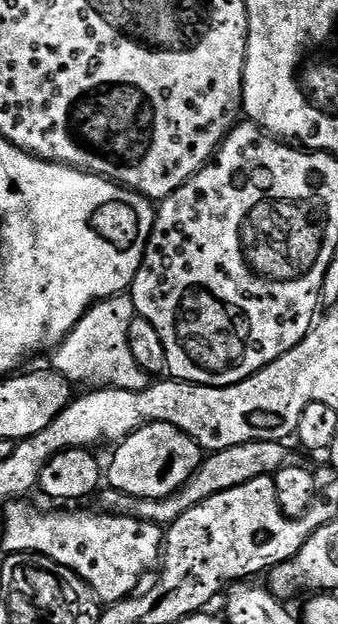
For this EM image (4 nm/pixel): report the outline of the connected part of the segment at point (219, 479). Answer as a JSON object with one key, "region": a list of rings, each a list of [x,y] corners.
{"region":[[[253,440],[249,444],[237,444],[233,448],[216,450],[208,453],[202,459],[195,474],[187,483],[180,487],[175,494],[167,495],[161,499],[134,498],[133,495],[123,494],[119,490],[104,489],[102,509],[117,514],[133,514],[141,520],[155,522],[158,526],[168,527],[182,514],[189,512],[197,504],[209,500],[217,492],[225,492],[229,488],[237,488],[241,484],[249,484],[249,480],[269,478],[274,476],[282,466],[288,465],[286,445],[273,440]]]}

